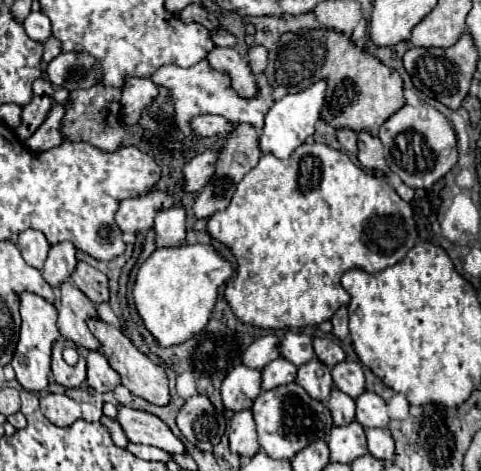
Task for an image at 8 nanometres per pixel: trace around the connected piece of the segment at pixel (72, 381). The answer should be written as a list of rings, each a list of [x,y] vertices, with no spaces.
[[[59,337],[55,343],[53,343],[53,353],[51,353],[51,373],[53,373],[53,379],[63,385],[63,387],[81,387],[81,383],[85,381],[85,351],[77,347],[79,351],[79,363],[75,367],[69,367],[63,357],[61,357],[61,351],[63,347],[75,347],[69,339],[63,339]]]

